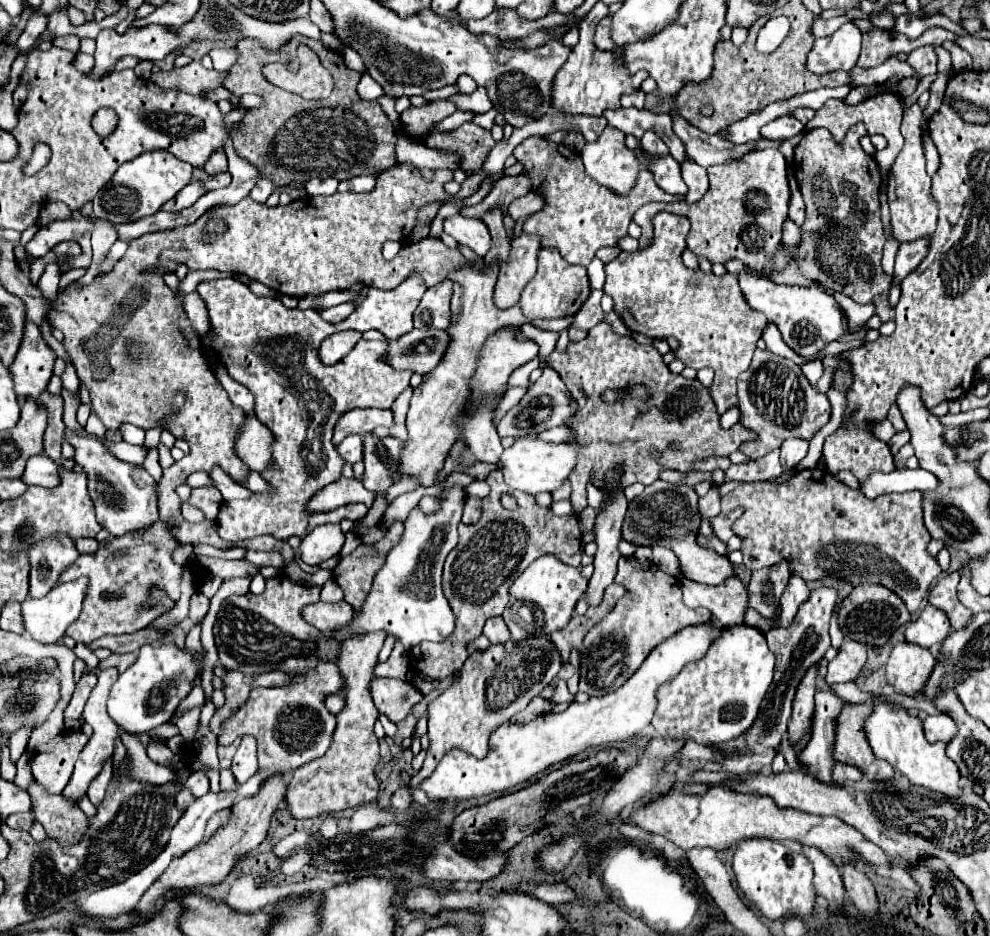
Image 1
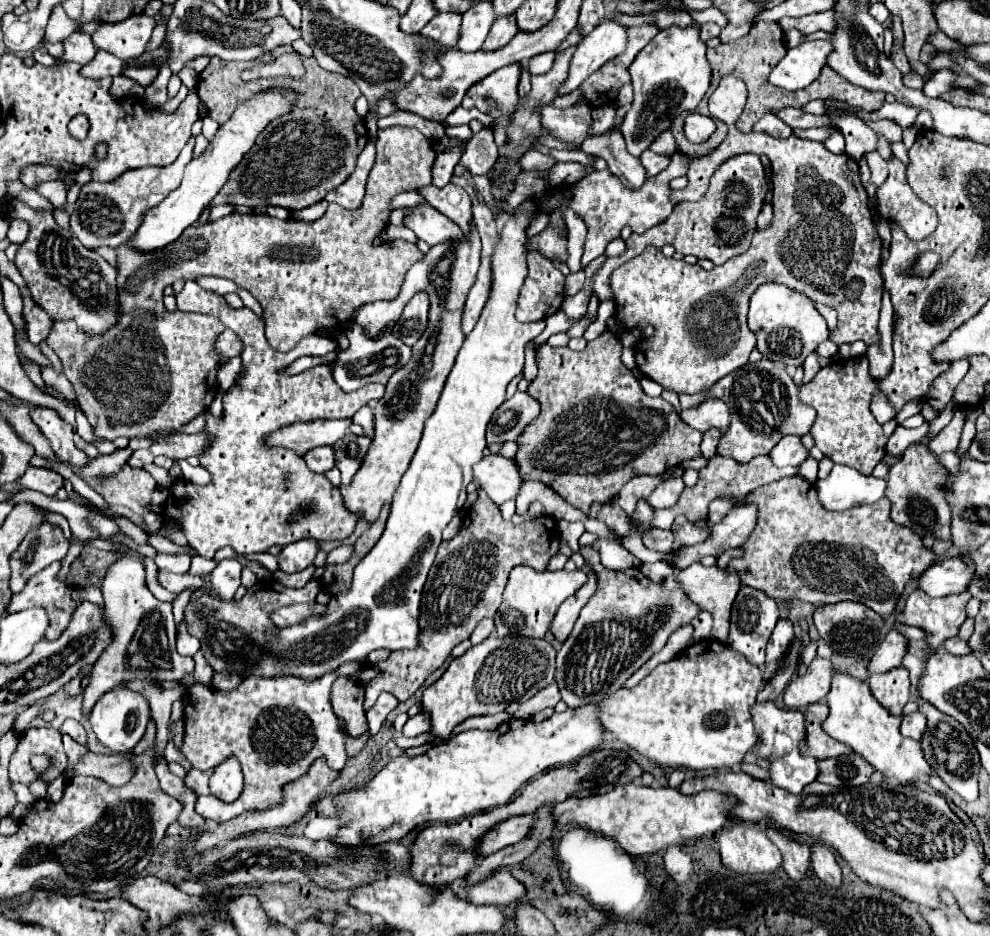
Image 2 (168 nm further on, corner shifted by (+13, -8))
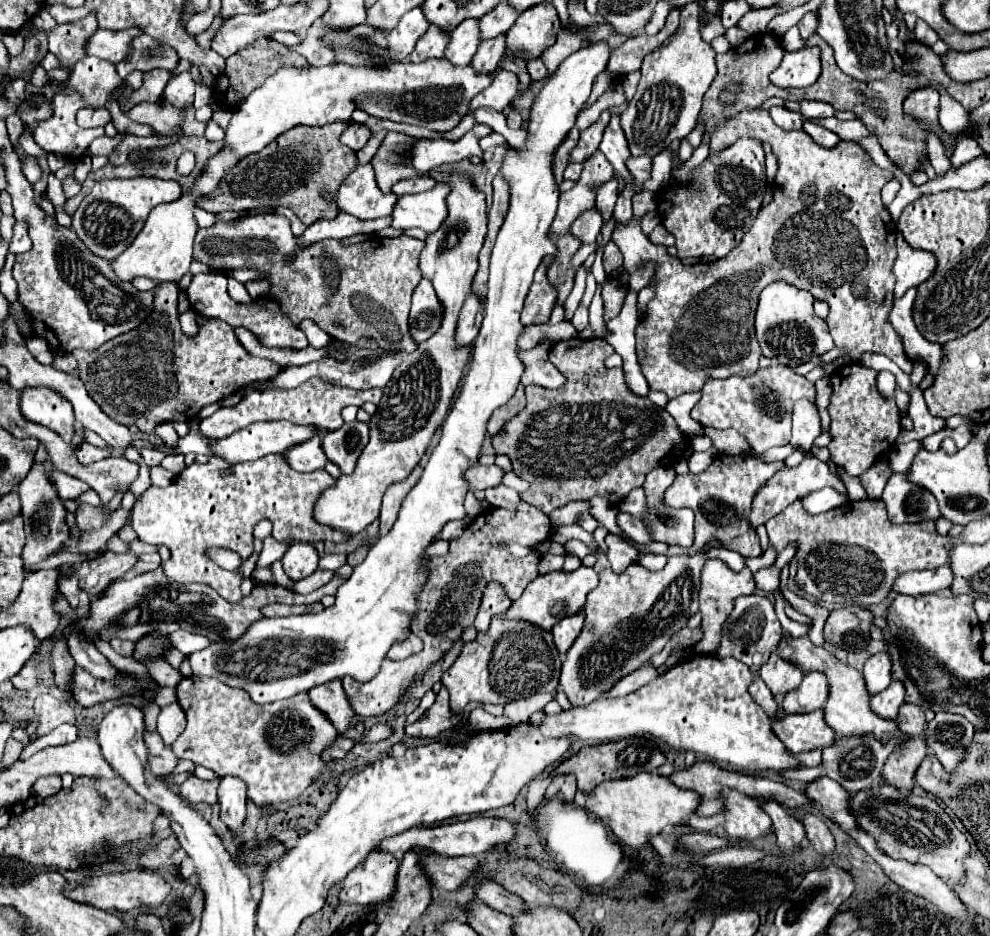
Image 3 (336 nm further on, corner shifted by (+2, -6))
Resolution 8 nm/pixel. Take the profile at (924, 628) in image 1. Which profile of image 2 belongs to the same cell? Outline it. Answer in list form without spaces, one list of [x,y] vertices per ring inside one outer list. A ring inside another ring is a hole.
[[[890,630],[886,638],[882,640],[882,644],[878,646],[876,654],[870,658],[868,672],[878,674],[878,672],[886,672],[900,666],[900,660],[904,658],[904,652],[908,650],[908,642],[910,640],[902,632]]]

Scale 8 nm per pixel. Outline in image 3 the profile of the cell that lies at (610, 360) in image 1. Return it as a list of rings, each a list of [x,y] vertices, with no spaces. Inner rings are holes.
[[[569,338],[555,342],[549,350],[549,362],[559,368],[561,374],[565,374],[567,384],[559,390],[527,386],[527,406],[523,414],[511,418],[511,422],[503,426],[503,434],[491,438],[495,454],[509,456],[513,472],[529,482],[529,490],[519,494],[521,500],[541,508],[545,514],[559,506],[565,506],[567,502],[589,500],[593,496],[601,496],[617,506],[633,488],[639,488],[643,484],[649,470],[673,464],[683,456],[687,448],[687,438],[679,432],[675,420],[667,414],[667,410],[657,408],[649,398],[631,394],[625,386],[621,368],[605,368],[603,360],[613,352],[613,346],[601,338]],[[583,376],[589,376],[589,386],[583,384]]]

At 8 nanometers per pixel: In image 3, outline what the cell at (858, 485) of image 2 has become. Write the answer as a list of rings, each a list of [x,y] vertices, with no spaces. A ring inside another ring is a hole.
[[[827,486],[827,488],[815,490],[815,492],[807,494],[807,496],[803,496],[801,502],[803,502],[803,510],[807,514],[815,516],[815,514],[823,514],[823,512],[829,512],[829,510],[841,506],[843,502],[847,502],[847,498],[841,496],[837,490]]]

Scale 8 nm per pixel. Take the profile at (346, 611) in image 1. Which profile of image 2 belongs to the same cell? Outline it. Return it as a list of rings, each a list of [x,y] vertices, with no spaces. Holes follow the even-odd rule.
[[[314,602],[312,604],[292,604],[292,606],[284,606],[280,610],[276,610],[272,614],[272,622],[278,628],[286,628],[292,624],[300,624],[300,620],[306,620],[308,616],[320,615],[326,611],[326,605]]]

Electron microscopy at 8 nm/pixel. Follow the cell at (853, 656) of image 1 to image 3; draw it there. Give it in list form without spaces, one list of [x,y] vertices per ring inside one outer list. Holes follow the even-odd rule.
[[[809,672],[803,676],[803,682],[785,694],[781,702],[781,710],[785,714],[807,714],[813,710],[823,708],[827,700],[829,688],[827,688],[827,678],[825,674],[819,672]]]

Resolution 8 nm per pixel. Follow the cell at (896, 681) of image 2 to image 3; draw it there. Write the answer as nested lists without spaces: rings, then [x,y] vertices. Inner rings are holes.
[[[891,682],[889,688],[871,698],[871,710],[875,710],[875,714],[879,714],[881,718],[895,720],[897,710],[903,704],[903,696],[905,696],[903,682]]]

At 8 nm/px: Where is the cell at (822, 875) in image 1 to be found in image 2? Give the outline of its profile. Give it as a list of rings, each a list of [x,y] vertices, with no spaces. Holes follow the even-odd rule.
[[[768,830],[768,838],[778,846],[778,850],[782,852],[782,858],[784,858],[784,872],[800,882],[808,876],[810,872],[810,848],[804,846],[804,844],[798,844],[774,830]]]

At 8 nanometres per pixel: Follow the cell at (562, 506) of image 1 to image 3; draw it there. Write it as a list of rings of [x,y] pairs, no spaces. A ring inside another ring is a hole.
[[[493,486],[485,490],[485,500],[493,506],[493,508],[507,508],[507,510],[515,510],[517,502],[521,500],[519,494],[507,486]]]

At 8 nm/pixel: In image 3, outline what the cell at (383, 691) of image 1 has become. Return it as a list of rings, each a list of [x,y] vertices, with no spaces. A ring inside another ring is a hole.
[[[331,680],[323,686],[315,686],[307,694],[311,698],[311,704],[319,706],[319,710],[323,710],[323,714],[327,714],[327,718],[331,718],[331,724],[335,726],[335,730],[343,732],[349,728],[351,718],[355,714],[345,698],[341,680]]]

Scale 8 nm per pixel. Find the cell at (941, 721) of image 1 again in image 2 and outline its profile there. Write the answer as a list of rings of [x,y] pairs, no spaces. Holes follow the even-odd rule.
[[[914,712],[914,714],[904,716],[902,726],[900,726],[900,732],[906,738],[920,740],[920,736],[924,736],[924,728],[926,728],[926,716],[922,712]]]

